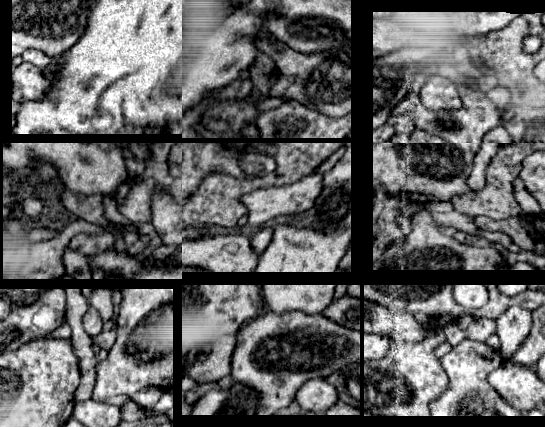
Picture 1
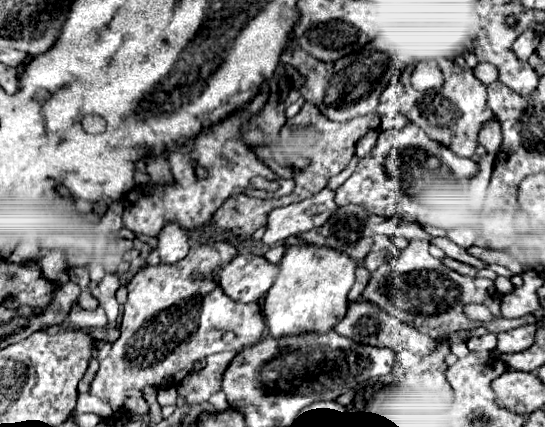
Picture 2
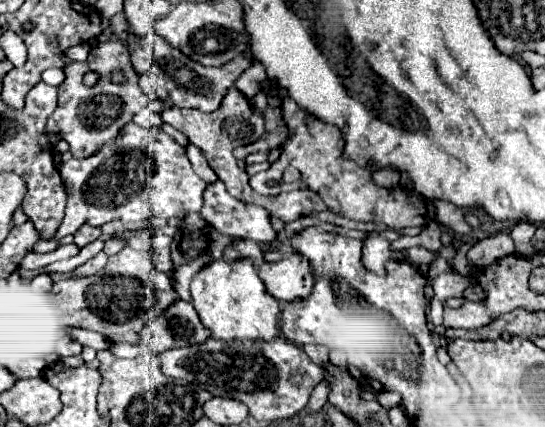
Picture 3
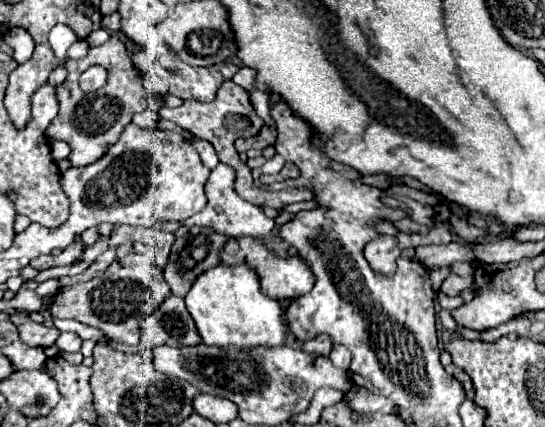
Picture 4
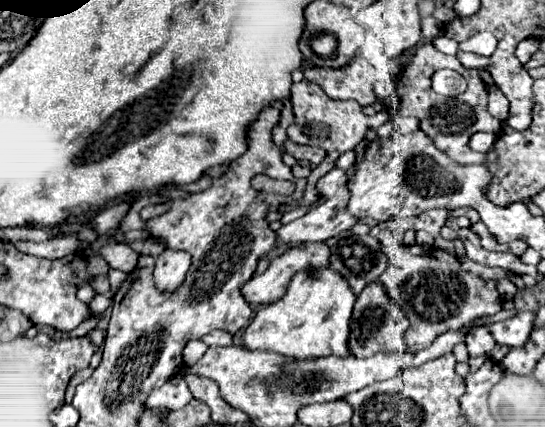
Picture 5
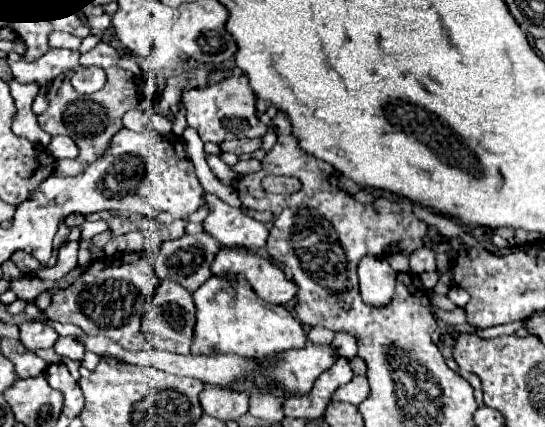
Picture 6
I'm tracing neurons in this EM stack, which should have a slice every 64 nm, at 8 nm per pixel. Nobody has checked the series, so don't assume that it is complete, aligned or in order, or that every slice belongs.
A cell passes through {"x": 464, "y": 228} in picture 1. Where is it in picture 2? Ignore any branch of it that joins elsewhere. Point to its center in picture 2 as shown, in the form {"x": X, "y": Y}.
{"x": 459, "y": 254}

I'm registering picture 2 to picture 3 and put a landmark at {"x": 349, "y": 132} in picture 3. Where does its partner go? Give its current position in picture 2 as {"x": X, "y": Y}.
{"x": 200, "y": 137}

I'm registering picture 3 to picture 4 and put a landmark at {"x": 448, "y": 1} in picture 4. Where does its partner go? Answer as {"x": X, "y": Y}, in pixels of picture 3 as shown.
{"x": 446, "y": 0}

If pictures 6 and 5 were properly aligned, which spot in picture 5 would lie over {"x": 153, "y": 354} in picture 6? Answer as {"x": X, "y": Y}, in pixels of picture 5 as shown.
{"x": 397, "y": 356}

